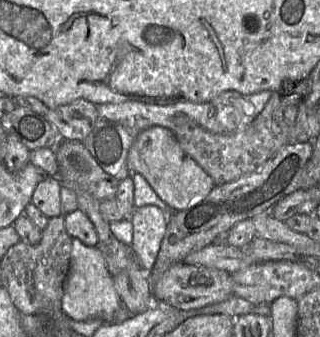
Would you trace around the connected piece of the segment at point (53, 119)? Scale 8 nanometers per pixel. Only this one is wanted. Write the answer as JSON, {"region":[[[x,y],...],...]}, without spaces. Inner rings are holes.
{"region":[[[80,98],[49,108],[44,117],[60,138],[84,141],[97,120],[97,106],[91,101]]]}

